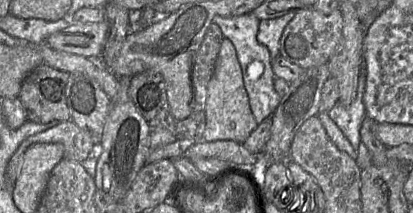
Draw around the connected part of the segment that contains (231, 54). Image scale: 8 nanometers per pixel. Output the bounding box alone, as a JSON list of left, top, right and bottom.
[200,38,258,144]

